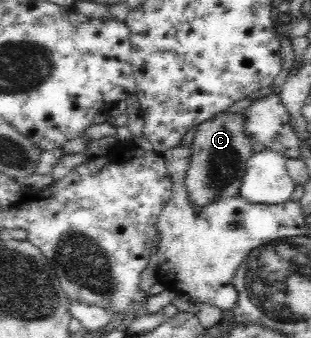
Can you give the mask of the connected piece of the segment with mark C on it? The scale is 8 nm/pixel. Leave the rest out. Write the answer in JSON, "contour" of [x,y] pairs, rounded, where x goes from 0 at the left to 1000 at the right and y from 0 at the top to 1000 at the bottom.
{"contour":[[[717,325],[685,337],[662,361],[637,367],[621,396],[621,426],[608,497],[595,509],[595,559],[608,601],[643,624],[698,589],[775,580],[778,521],[791,506],[791,482],[817,456],[817,417],[788,399],[788,355],[778,331]]]}

